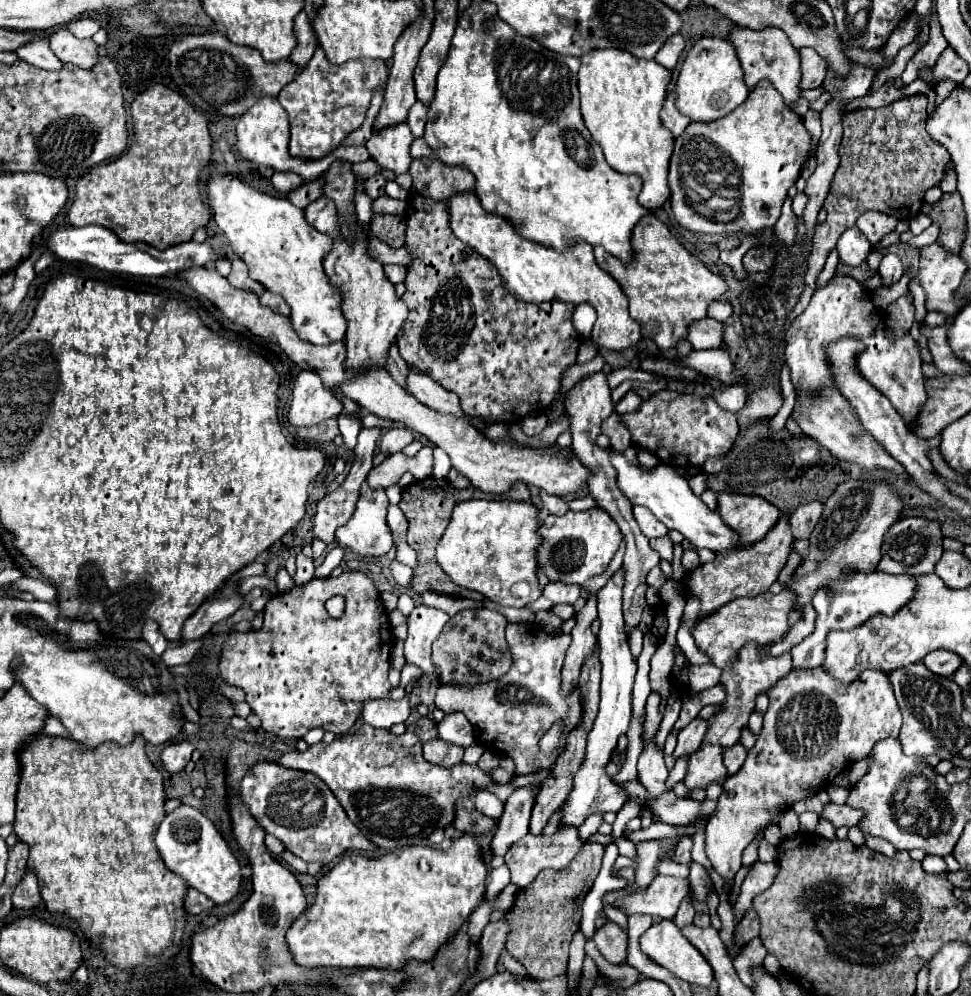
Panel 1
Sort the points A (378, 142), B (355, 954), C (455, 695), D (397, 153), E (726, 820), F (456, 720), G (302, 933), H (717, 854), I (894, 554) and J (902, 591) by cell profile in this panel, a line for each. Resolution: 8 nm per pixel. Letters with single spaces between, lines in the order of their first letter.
A D
B G
C
E H
F
I
J

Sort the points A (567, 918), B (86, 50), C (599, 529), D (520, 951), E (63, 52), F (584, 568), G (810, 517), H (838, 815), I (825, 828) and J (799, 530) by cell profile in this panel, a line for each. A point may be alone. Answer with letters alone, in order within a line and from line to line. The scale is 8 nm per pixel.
A D
B E
C F
G J
H
I

